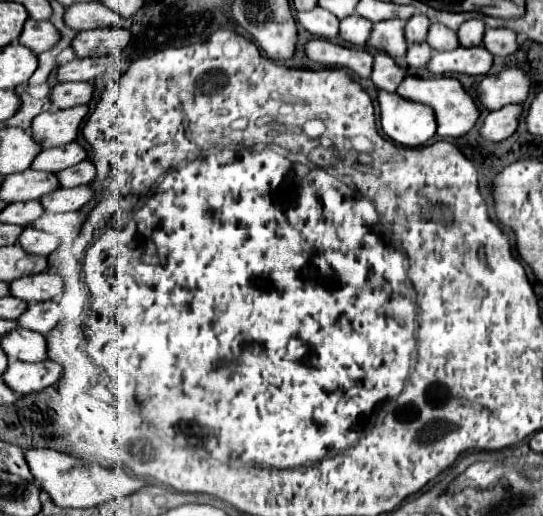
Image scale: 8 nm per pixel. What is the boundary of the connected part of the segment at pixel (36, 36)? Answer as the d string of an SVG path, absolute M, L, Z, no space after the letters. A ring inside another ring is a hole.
M29 18L29 22L25 22L19 42L31 48L35 54L41 54L41 52L51 50L59 42L59 38L61 36L51 22L37 22Z

